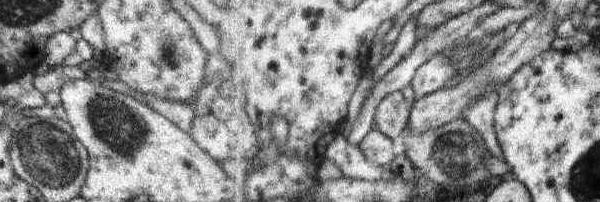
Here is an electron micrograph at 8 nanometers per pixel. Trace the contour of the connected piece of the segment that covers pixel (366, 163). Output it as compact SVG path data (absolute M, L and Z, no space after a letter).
M340 133L339 137L331 143L326 159L331 161L335 159L343 167L346 178L381 181L381 179L389 180L394 176L388 166L371 163L363 153L361 145L351 144L351 141L345 138L345 133Z

